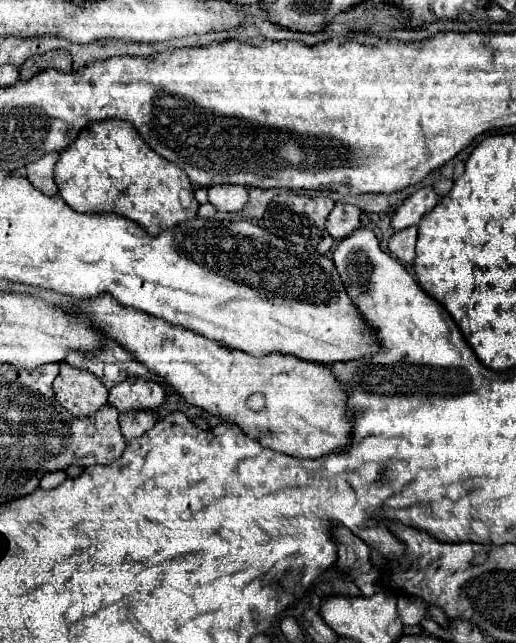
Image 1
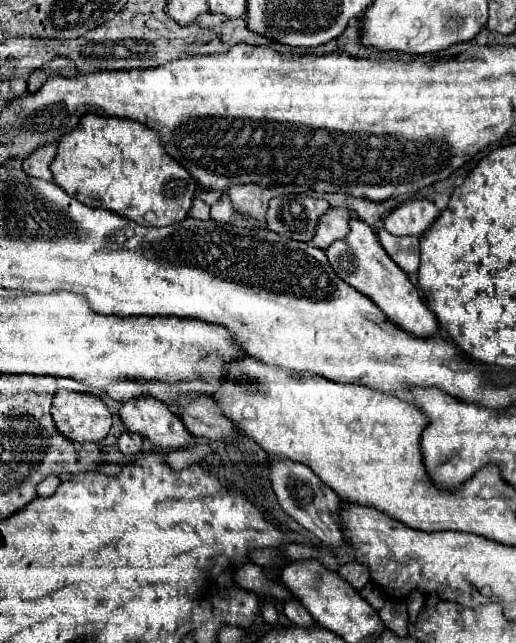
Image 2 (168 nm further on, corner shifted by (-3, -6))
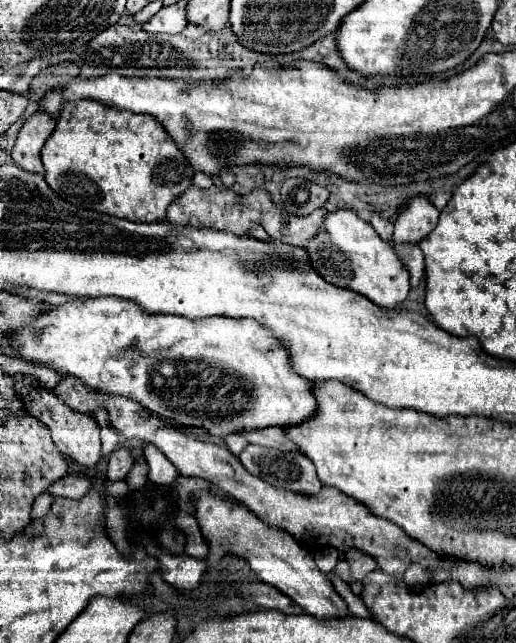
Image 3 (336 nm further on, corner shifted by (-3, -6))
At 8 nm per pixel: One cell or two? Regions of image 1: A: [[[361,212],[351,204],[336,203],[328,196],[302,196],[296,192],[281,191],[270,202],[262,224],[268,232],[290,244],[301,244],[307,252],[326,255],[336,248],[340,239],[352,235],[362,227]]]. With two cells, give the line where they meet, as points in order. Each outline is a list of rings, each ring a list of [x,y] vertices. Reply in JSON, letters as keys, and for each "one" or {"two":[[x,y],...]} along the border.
{"A":{"two":[[336,203],[328,213],[325,224],[326,230],[338,240]]}}

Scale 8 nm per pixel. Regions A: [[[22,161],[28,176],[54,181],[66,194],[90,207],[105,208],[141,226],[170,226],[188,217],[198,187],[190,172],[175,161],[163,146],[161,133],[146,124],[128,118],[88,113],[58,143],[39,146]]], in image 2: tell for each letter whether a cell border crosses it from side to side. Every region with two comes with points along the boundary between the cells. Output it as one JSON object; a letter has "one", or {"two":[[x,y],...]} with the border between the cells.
{"A":{"two":[[57,143],[55,155],[49,164],[53,180]]}}

